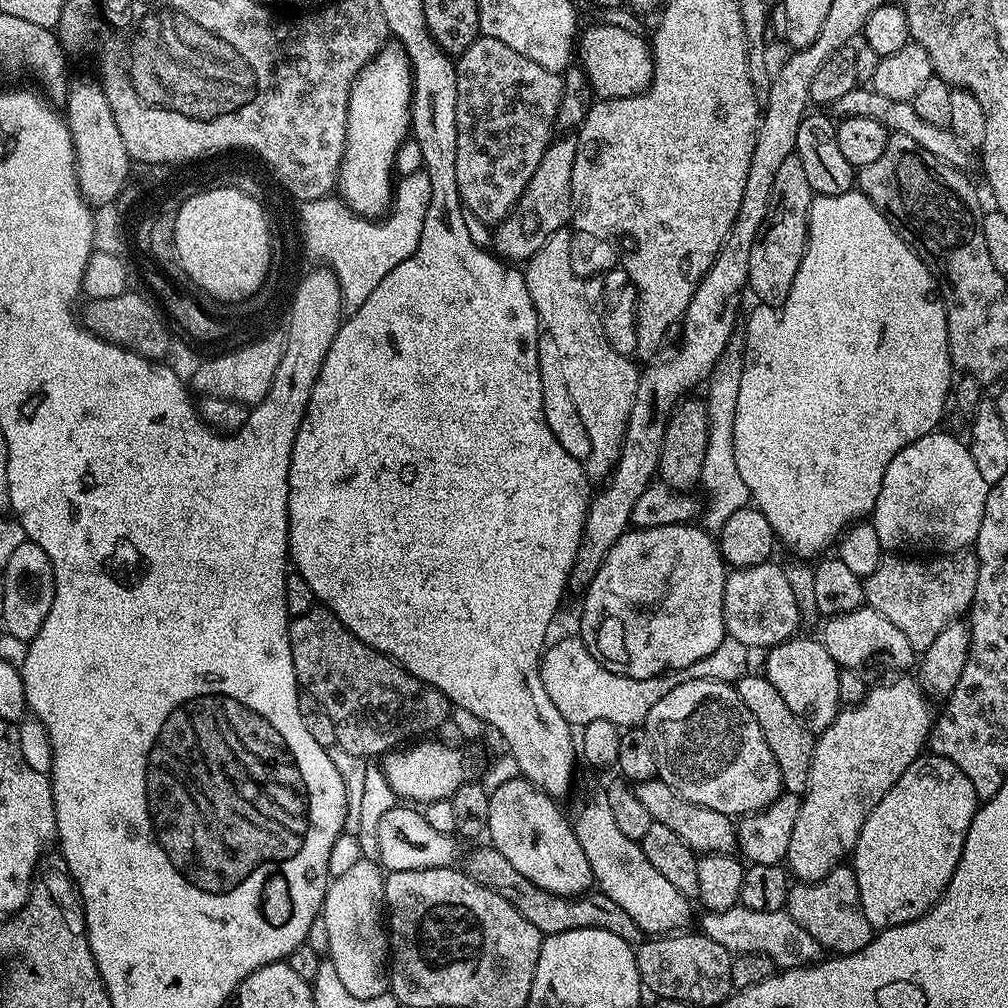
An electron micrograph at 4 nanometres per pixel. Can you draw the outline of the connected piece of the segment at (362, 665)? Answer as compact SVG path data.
M323 606L295 617L288 626L288 641L297 685L330 714L337 745L350 750L350 754L383 757L413 738L435 733L450 720L448 700L437 688L414 678L386 654L366 646Z

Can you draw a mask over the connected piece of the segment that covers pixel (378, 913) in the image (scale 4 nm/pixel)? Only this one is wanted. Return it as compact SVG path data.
M361 858L346 873L335 877L324 894L322 917L330 933L328 956L338 970L339 981L355 998L375 998L387 993L390 988L390 945L384 906L384 877L385 873L375 859Z

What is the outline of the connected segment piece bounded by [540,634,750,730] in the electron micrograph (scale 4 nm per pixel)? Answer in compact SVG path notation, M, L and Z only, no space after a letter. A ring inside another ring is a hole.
M579 635L568 636L557 644L549 643L540 657L540 673L542 686L546 694L550 694L550 702L558 709L558 714L566 718L566 722L573 726L583 726L590 722L605 720L614 722L616 727L627 730L643 725L644 719L650 714L650 709L657 702L666 698L674 686L682 686L682 682L691 680L717 680L727 684L749 675L748 656L750 650L738 638L725 635L722 642L718 642L718 650L714 654L706 654L694 666L686 666L682 670L663 672L654 678L632 678L620 673L611 672L590 652Z

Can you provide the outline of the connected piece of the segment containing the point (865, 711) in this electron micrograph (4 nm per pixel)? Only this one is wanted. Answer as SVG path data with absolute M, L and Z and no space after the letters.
M900 674L885 679L888 681L877 688L876 685L869 687L862 702L841 707L828 729L815 737L808 789L802 793L798 822L794 822L794 834L790 834L786 857L786 867L797 881L816 884L853 855L858 834L866 818L870 818L874 806L886 798L898 778L902 778L902 774L906 774L909 766L925 751L934 723L934 708L932 712L928 705L929 697L921 688L919 679L912 677L911 680L910 677L908 674Z

